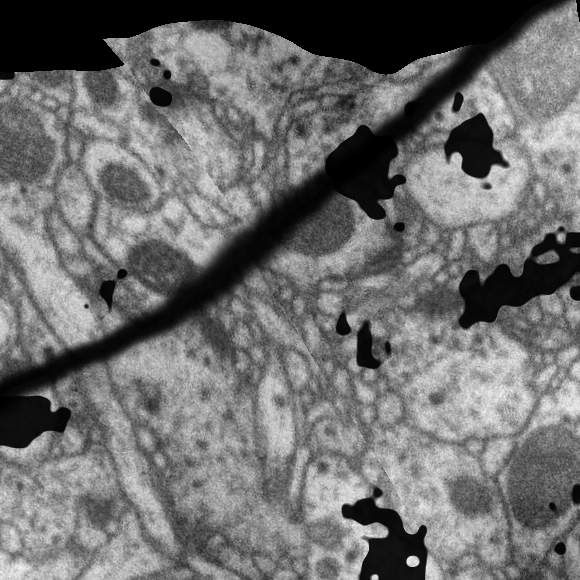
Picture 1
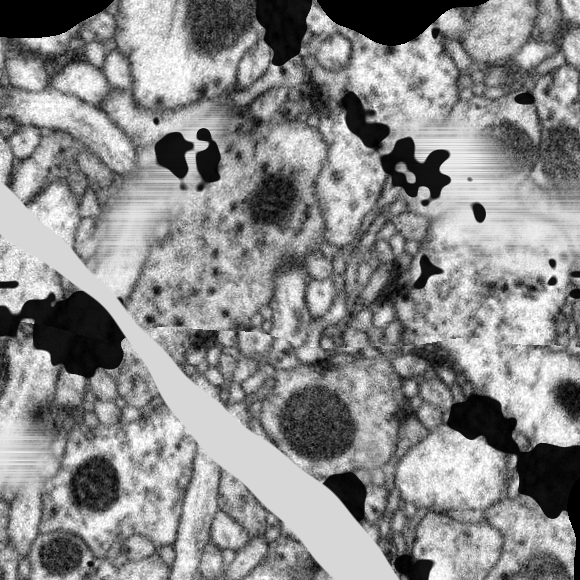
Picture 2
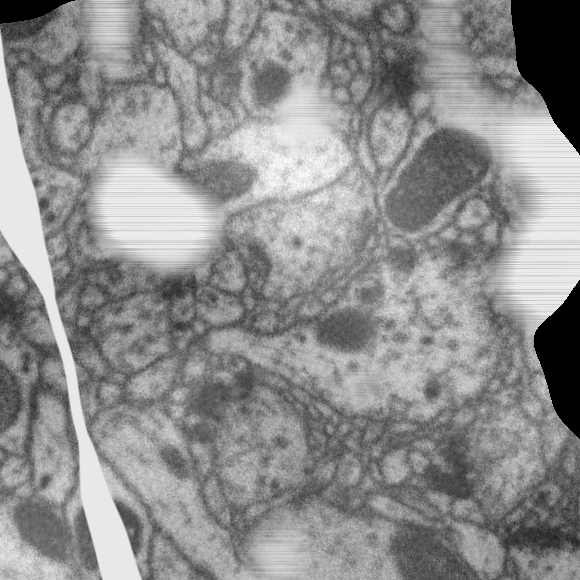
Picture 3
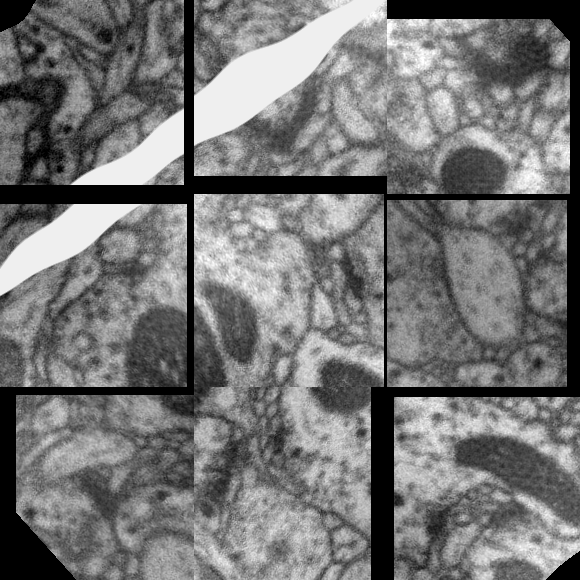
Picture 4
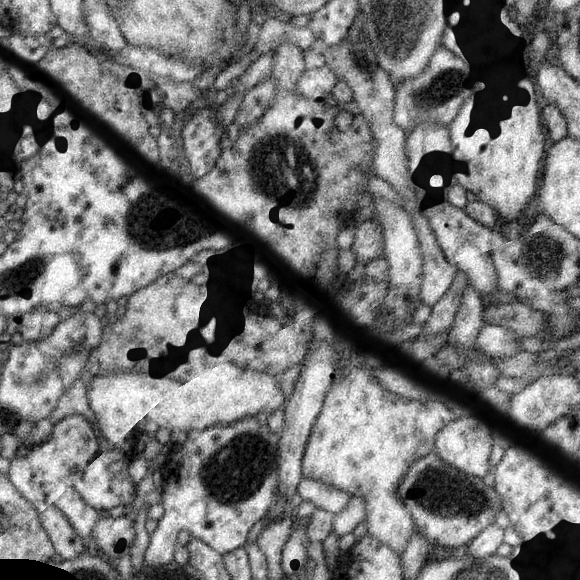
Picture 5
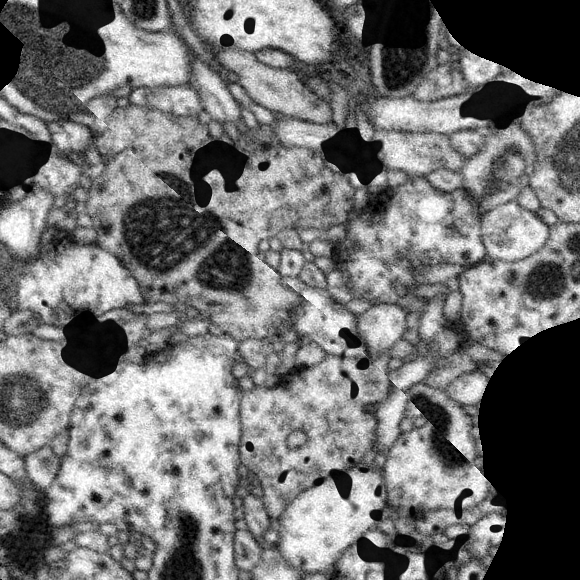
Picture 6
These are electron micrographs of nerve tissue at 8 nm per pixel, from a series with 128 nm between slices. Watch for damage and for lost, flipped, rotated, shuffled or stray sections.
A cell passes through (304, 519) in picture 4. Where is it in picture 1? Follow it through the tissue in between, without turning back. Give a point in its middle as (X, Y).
(442, 492)

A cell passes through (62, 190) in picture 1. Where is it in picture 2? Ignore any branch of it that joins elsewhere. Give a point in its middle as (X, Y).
(24, 517)

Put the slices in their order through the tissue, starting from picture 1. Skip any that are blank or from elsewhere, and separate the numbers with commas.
1, 2, 6, 4, 5, 3

